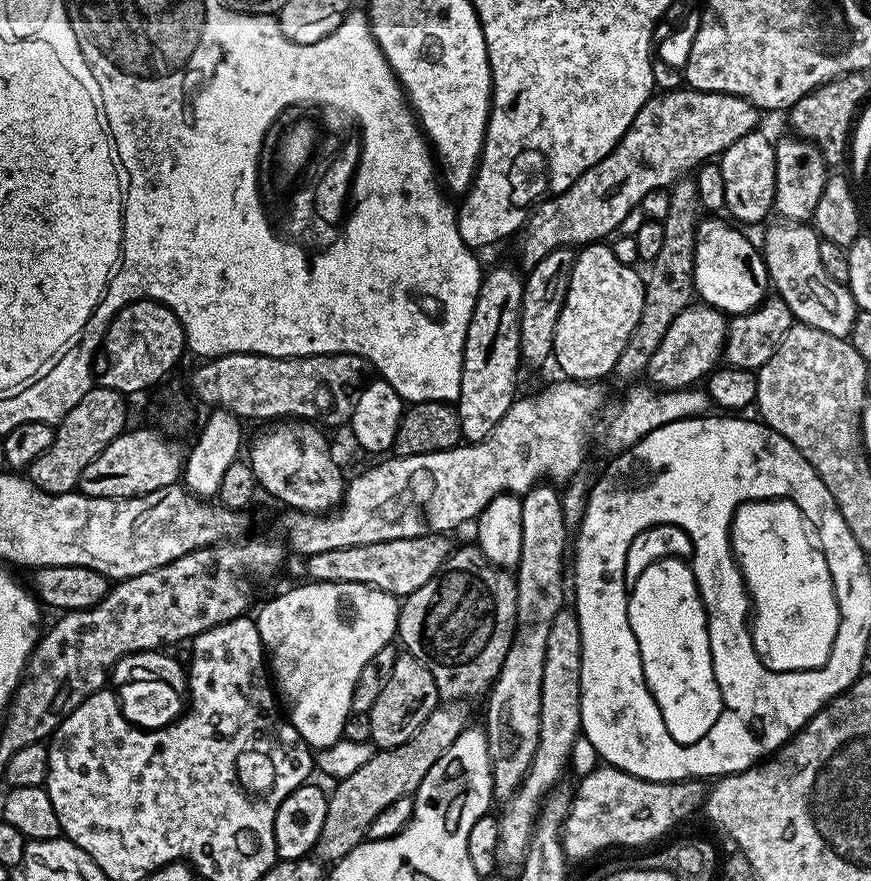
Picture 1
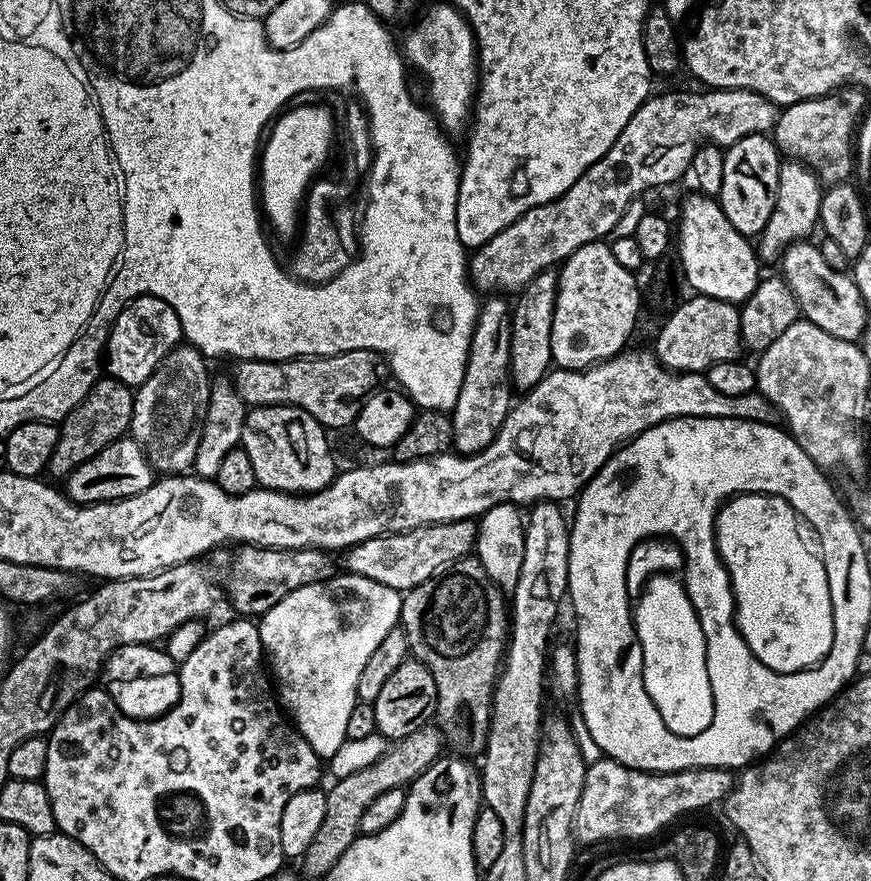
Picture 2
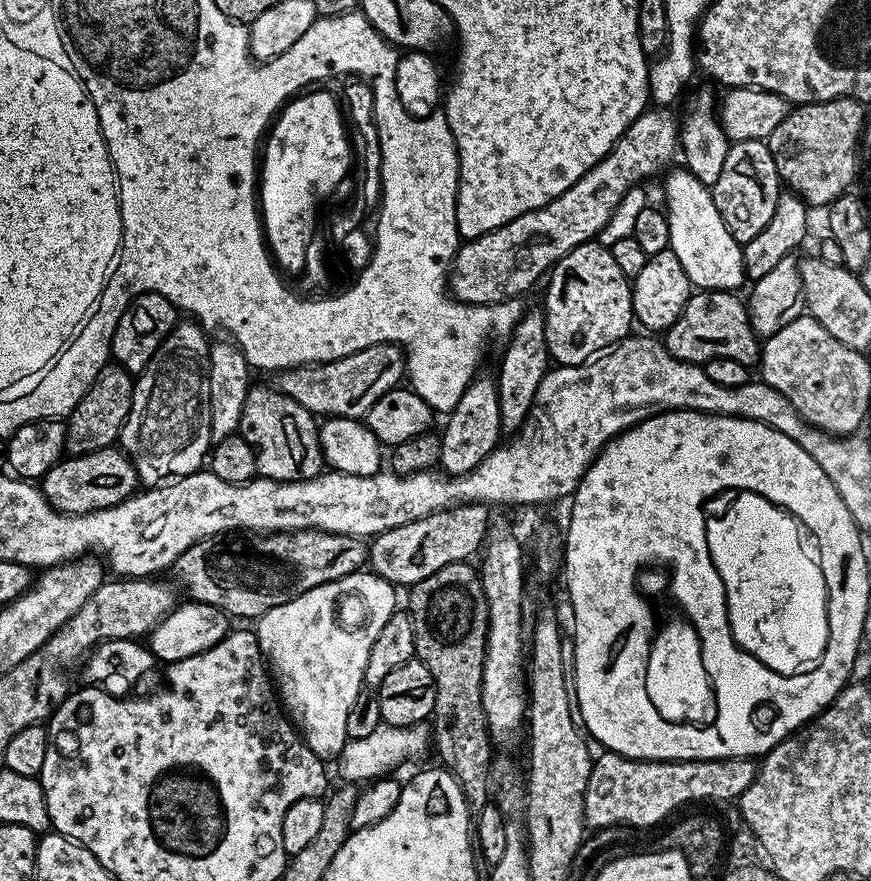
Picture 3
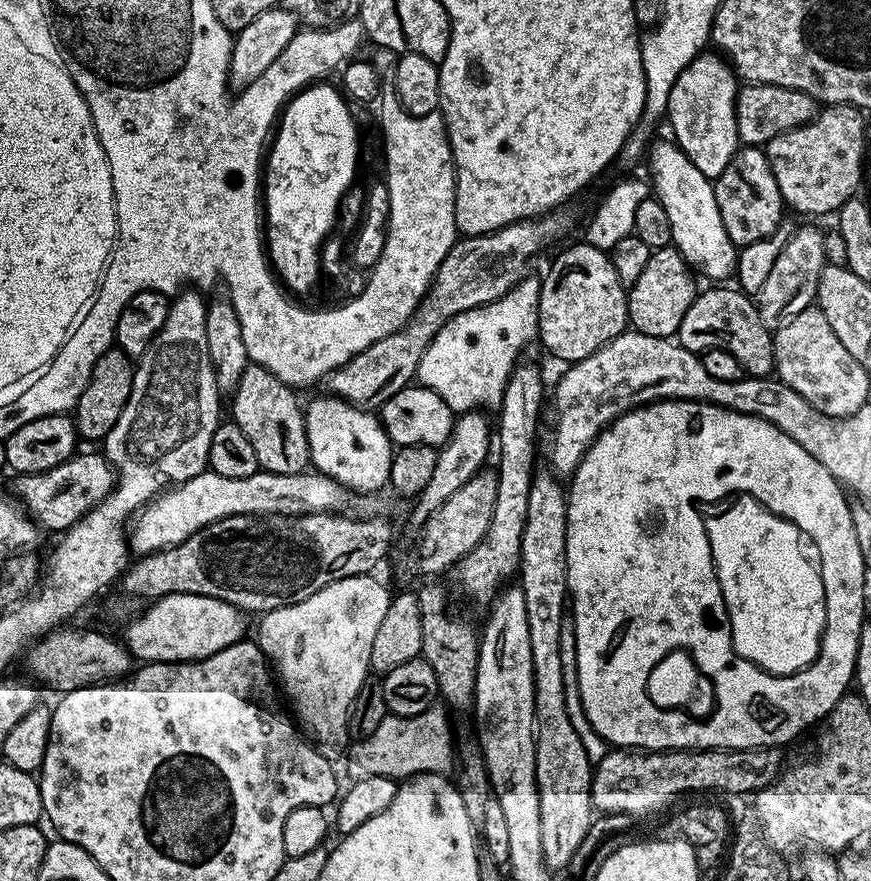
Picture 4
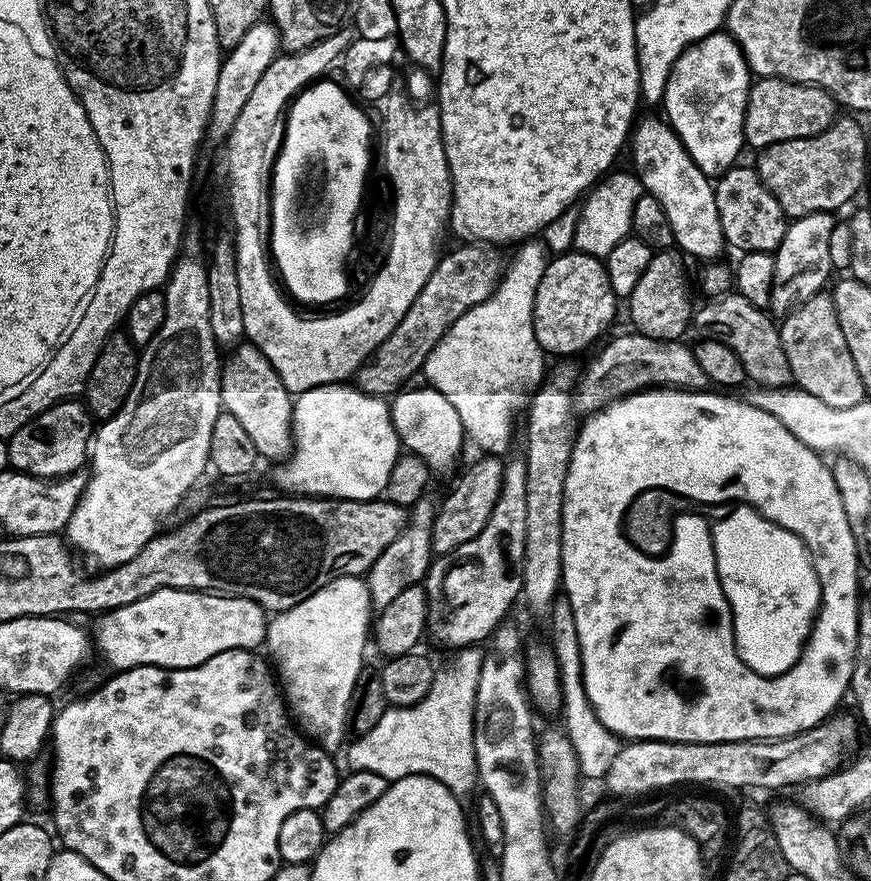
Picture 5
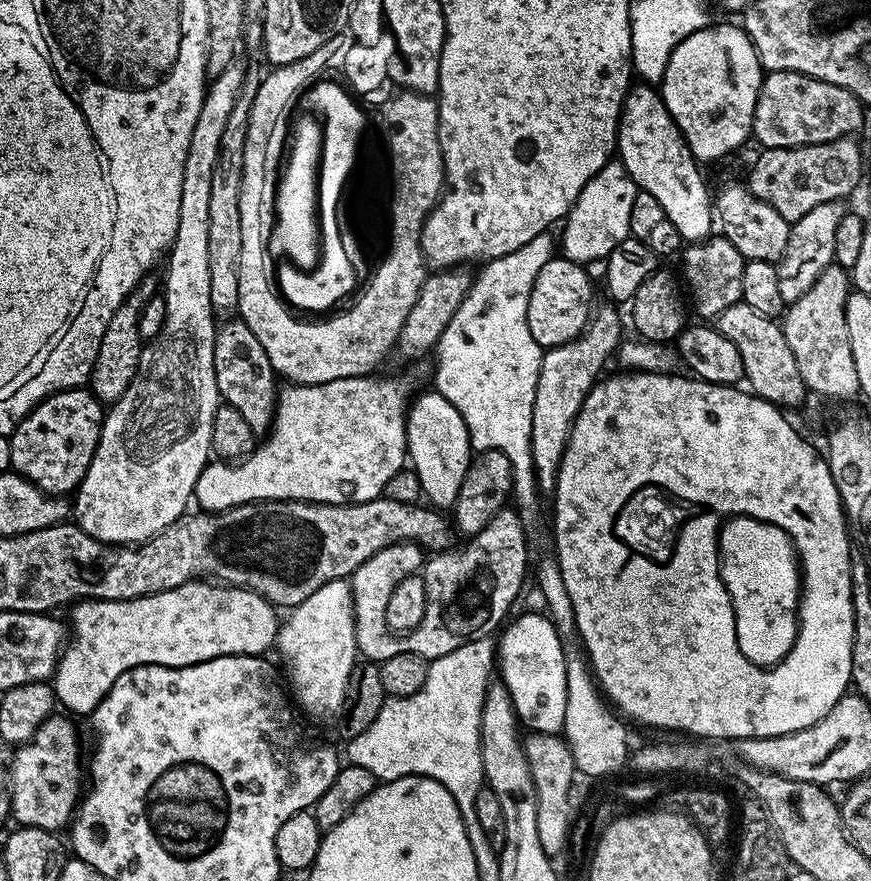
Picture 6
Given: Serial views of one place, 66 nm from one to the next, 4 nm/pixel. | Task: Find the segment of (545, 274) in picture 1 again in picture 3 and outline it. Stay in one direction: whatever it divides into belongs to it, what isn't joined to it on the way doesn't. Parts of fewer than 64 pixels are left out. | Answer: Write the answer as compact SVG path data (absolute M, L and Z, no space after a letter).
M543 307L532 308L513 328L512 337L504 348L504 357L500 360L500 426L505 433L515 434L520 431L528 411L532 409L534 398L538 394L538 386L542 386L542 378L550 367L548 343L546 342L546 318Z

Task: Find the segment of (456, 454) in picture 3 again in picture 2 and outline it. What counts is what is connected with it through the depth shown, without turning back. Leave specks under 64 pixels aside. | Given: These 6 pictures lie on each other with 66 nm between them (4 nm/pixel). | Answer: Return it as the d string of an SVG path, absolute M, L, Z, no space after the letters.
M492 294L479 305L476 313L476 329L468 351L468 365L462 378L458 402L451 409L454 426L452 448L461 456L473 456L481 452L498 434L508 416L508 409L514 400L510 387L510 334L512 333L513 305L504 301L500 294Z

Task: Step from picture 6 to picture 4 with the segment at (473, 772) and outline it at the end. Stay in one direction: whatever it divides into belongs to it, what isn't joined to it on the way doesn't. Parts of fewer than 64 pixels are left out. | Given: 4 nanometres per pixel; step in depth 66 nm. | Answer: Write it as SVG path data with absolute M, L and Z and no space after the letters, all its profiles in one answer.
M433 706L414 716L385 716L374 734L353 745L352 757L348 760L348 778L386 776L402 780L414 775L449 773L454 766L456 748L452 746L450 722L445 713L443 707Z

